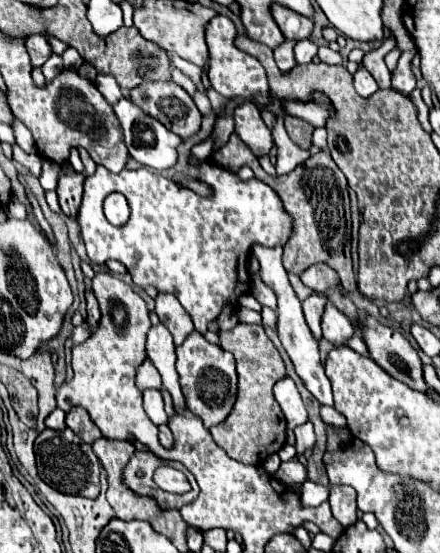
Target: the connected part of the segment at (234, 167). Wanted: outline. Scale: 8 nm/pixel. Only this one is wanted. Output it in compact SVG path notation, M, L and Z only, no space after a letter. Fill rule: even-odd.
M232 135L224 147L214 151L212 161L218 167L228 169L232 173L236 173L242 165L248 165L260 181L264 181L274 191L278 191L286 211L290 213L290 217L294 217L292 235L290 235L288 243L284 245L284 257L282 257L288 273L300 275L306 267L310 267L314 263L326 263L328 267L332 267L338 273L342 287L348 293L356 289L356 279L354 279L354 271L352 271L352 257L350 257L348 183L346 183L344 173L334 165L334 161L328 153L316 153L306 163L298 165L292 173L274 179L262 171L258 159L252 155L252 151L248 147L244 147L236 135Z

